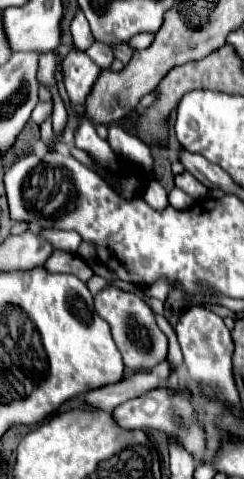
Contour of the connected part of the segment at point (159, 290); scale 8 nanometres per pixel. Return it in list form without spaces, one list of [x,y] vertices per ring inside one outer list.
[[[161,278],[158,282],[147,288],[145,293],[148,297],[166,297],[167,289],[169,289],[167,280]]]

